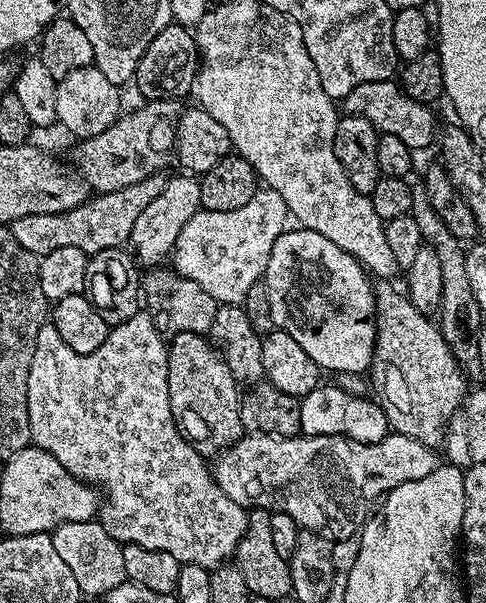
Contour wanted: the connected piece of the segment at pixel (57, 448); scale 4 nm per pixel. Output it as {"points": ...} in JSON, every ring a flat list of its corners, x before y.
{"points":[[140,311,133,315,125,323,114,326,108,332,105,343,97,347,89,355,81,355,73,351,57,335,57,327,50,323,43,325,41,331,37,331,37,347,33,351,33,367,29,367,29,427,31,428,31,439,38,449,49,451,61,467,65,467,80,481,86,481,88,485,94,487,101,494,101,504,97,514,99,524,113,535,113,539,120,545,136,545,145,547,149,551,165,551,173,555,180,565,196,565,206,569,215,569,218,565,226,565,232,560,241,543,241,535,245,535,247,526,248,510,242,505,233,503,229,495,221,491,221,487,215,481,215,474,209,468,208,462,203,454,196,451,194,445,183,435,182,429,179,428,179,422,173,415,169,407,169,381,167,379,167,354,169,352,168,342,164,334,160,333,159,328,155,325,155,318,146,311]]}

